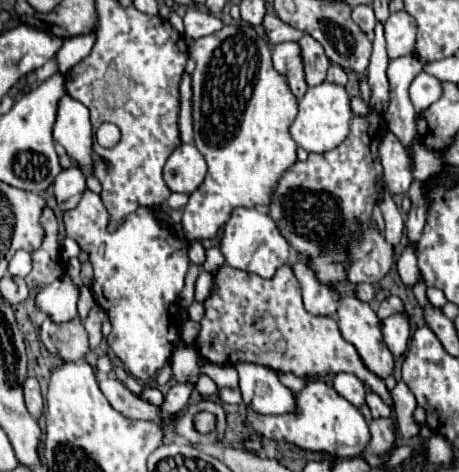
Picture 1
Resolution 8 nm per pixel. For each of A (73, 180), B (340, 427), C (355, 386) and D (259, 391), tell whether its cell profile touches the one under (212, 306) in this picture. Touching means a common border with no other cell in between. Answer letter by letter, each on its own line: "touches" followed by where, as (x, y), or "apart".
A: apart
B: touches (315, 377)
C: touches (355, 376)
D: touches (257, 364)

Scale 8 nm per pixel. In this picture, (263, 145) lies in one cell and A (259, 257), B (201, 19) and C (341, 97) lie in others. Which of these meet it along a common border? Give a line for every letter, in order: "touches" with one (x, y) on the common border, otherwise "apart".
A: touches (244, 207)
B: touches (209, 34)
C: touches (291, 125)

